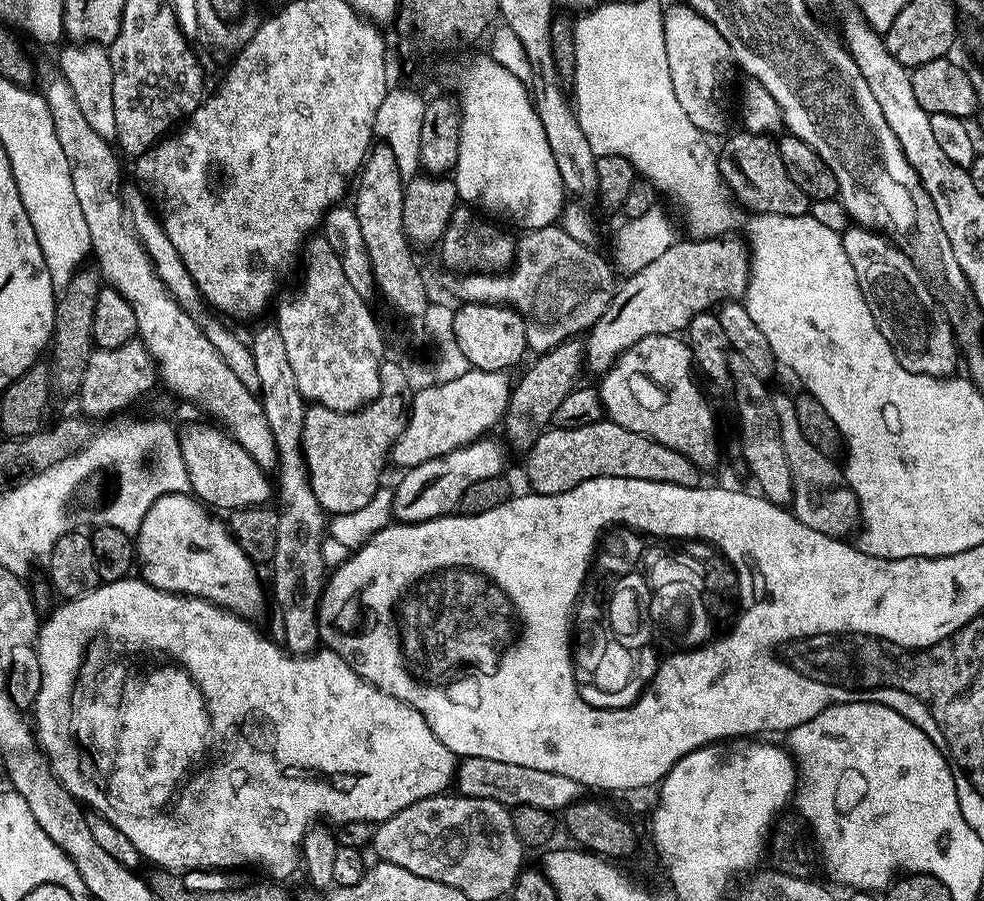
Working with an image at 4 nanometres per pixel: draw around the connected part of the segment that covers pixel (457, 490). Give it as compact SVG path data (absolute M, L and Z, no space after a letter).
M488 439L475 440L450 454L430 458L430 462L422 462L407 469L401 475L404 477L397 482L396 488L391 489L392 516L401 524L417 524L447 516L459 505L462 494L466 494L466 486L474 486L474 482L479 480L499 477L504 468L505 445Z

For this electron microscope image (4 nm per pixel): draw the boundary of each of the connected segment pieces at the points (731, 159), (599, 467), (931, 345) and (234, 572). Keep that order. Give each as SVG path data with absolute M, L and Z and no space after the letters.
M740 130L719 149L720 174L735 201L757 215L798 217L809 213L810 198L781 158L777 141L767 133Z
M602 418L590 426L578 426L577 428L549 427L532 441L526 455L528 457L524 460L524 472L528 475L529 486L532 487L529 489L538 496L562 494L590 478L598 478L599 476L617 476L626 480L653 480L666 484L681 484L687 488L695 488L698 484L698 480L696 480L698 469L685 456L661 444L653 444L645 436L639 436L637 432L626 430L607 418Z
M870 227L843 229L844 249L864 287L864 301L874 314L874 322L886 338L894 358L906 369L922 376L947 378L953 375L958 345L937 297L901 248L887 235Z
M172 492L160 496L150 506L150 510L146 511L146 516L142 520L141 528L134 535L134 556L138 561L141 560L139 575L150 586L154 586L163 592L179 592L181 596L197 596L200 600L211 600L212 603L220 605L221 608L235 612L237 616L244 617L245 620L255 621L255 616L264 608L264 592L266 596L266 588L260 585L260 576L256 573L257 565L244 553L242 546L238 546L238 542L234 539L231 532L228 531L228 525L223 519L219 520L219 515L213 514L205 505L196 499L195 495L185 492Z

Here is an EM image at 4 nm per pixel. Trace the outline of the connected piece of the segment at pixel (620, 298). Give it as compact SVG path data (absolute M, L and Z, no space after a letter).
M734 236L693 240L696 241L677 239L666 254L658 254L650 266L627 277L624 285L613 291L608 309L592 325L587 333L588 344L586 340L582 348L590 371L603 374L615 364L621 352L642 338L683 333L699 312L709 311L717 302L727 299L728 294L743 295L750 264L747 245Z

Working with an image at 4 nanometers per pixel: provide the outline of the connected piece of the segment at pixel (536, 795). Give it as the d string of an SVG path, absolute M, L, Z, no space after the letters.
M463 757L457 763L454 788L461 796L475 800L493 800L513 809L536 807L553 814L563 813L565 808L581 799L582 786L562 774L550 774L546 770L530 770L530 766L514 766L510 762L494 762L494 758Z

